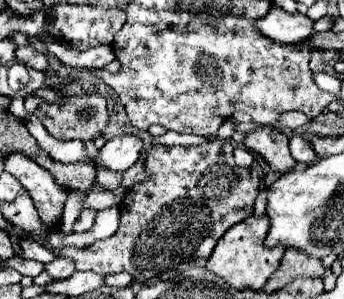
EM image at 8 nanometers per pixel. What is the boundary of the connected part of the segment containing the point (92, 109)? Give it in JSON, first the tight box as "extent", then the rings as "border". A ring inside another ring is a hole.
{"extent":[26,93,108,141],"border":[[[98,93],[82,95],[82,97],[66,97],[66,103],[48,103],[38,97],[26,97],[26,111],[36,115],[46,131],[56,139],[80,139],[80,141],[94,141],[98,135],[104,135],[108,125],[108,111],[106,101]]]}

